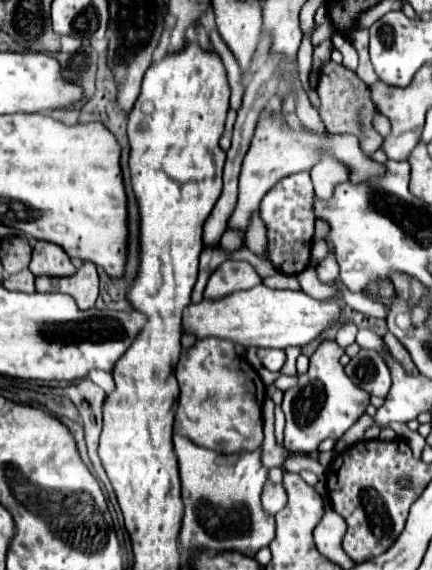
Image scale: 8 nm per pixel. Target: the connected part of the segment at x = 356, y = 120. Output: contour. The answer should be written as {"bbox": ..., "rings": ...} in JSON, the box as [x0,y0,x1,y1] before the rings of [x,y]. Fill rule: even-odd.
{"bbox":[317,60,383,154],"rings":[[[329,60],[321,68],[317,96],[319,96],[317,112],[319,112],[327,132],[357,136],[359,138],[359,146],[361,146],[361,150],[365,154],[373,154],[375,150],[381,148],[383,138],[371,126],[371,116],[373,116],[375,108],[373,108],[373,102],[369,100],[369,86],[361,84],[361,80],[357,80],[355,72],[347,70],[343,64],[335,64],[333,60]]]}

